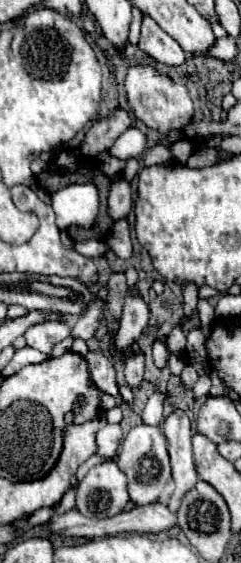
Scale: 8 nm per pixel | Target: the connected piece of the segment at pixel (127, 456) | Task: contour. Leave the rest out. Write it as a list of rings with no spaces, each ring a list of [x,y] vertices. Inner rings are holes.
[[[137,425],[133,427],[127,437],[121,443],[117,465],[129,479],[129,497],[137,505],[147,505],[159,501],[165,483],[171,479],[171,467],[169,467],[169,453],[167,453],[167,439],[163,435],[161,427],[147,427]]]

